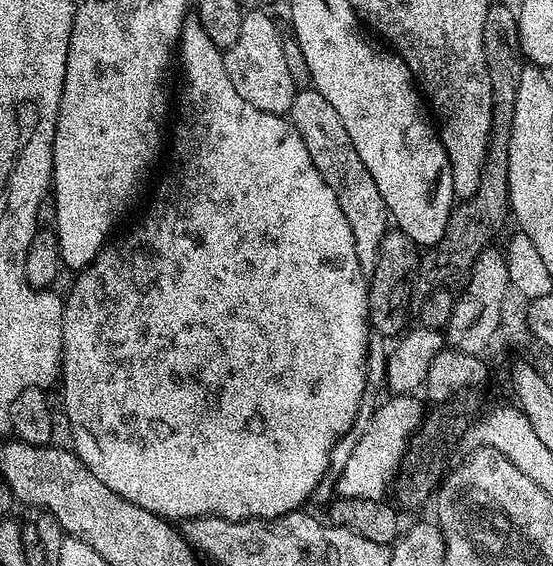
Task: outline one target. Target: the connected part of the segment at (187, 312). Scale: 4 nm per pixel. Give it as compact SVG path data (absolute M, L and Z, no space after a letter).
M189 17L189 18L186 18L186 20L185 20L185 24L184 24L184 25L183 25L183 29L182 29L182 30L181 30L181 42L180 42L180 44L179 44L179 63L180 63L180 59L181 59L181 63L182 63L182 65L183 65L183 66L185 66L185 88L183 88L183 89L182 89L182 91L181 91L181 108L179 108L179 109L178 109L178 111L177 111L177 108L176 108L176 111L175 111L175 119L176 119L176 115L177 115L177 123L178 123L178 127L177 127L177 128L175 128L175 129L174 129L174 131L173 131L173 156L171 156L171 157L170 157L170 159L169 159L169 172L167 172L167 173L166 173L166 175L165 175L165 176L163 176L163 177L162 177L162 179L161 179L161 184L159 184L159 185L158 185L158 187L157 187L157 196L155 196L155 197L154 197L154 199L153 199L153 204L151 204L151 205L150 205L150 207L149 207L149 212L147 212L147 213L146 213L146 215L145 215L145 216L143 216L143 217L142 217L142 219L141 219L141 224L139 224L139 225L138 225L138 227L137 227L137 228L135 228L135 229L134 229L134 231L133 231L133 232L131 232L131 233L130 233L130 235L129 235L129 244L127 244L127 245L126 245L126 247L121 247L121 248L119 248L119 249L118 249L118 251L117 251L117 255L112 255L112 253L111 253L111 252L109 252L109 249L105 249L105 250L102 250L102 252L101 252L101 254L100 254L100 256L99 256L99 259L100 259L100 261L94 261L94 262L92 262L92 263L90 263L90 264L89 264L89 266L88 266L88 267L86 267L86 268L85 268L85 270L84 270L84 271L82 271L82 272L80 272L80 274L78 274L78 275L77 275L77 276L76 276L76 278L74 278L74 279L77 279L77 280L75 280L75 281L74 281L74 283L73 283L73 288L71 288L71 289L70 289L70 291L69 291L69 295L68 295L68 294L66 294L66 295L65 295L65 296L64 296L64 301L65 301L65 312L64 312L64 313L63 313L63 325L62 325L62 326L61 326L61 328L62 328L62 329L63 329L63 341L62 341L62 342L61 342L61 354L62 354L62 356L63 356L63 366L62 366L62 368L61 368L61 374L60 374L60 376L59 376L59 388L60 388L60 387L61 387L61 395L62 395L62 397L63 397L63 398L65 398L65 415L66 415L66 417L67 417L67 418L69 418L69 427L70 427L70 429L71 429L71 430L73 430L73 443L72 443L72 442L71 442L71 447L72 447L72 450L74 450L74 451L76 451L76 453L77 453L77 455L78 455L78 457L80 457L80 459L81 459L81 460L82 460L82 461L83 461L83 465L87 465L87 469L91 469L91 473L95 473L95 477L99 477L99 481L103 481L103 485L107 485L107 489L111 489L111 490L112 490L112 491L114 491L114 492L115 492L115 493L119 493L119 497L123 497L123 498L124 498L124 499L126 499L126 500L127 500L127 502L128 502L128 503L134 503L134 504L135 504L135 505L139 505L139 509L147 509L147 510L148 510L148 511L149 511L149 512L150 512L150 513L151 513L151 514L152 514L152 515L157 515L157 516L159 516L159 518L161 518L161 519L164 519L164 520L166 520L166 521L186 521L186 520L188 520L188 519L195 519L195 518L199 518L199 517L201 517L201 516L207 516L207 515L218 515L218 516L219 516L219 517L223 517L223 518L224 518L224 519L267 519L267 520L270 520L270 519L274 519L274 518L275 518L275 517L279 517L279 516L280 516L280 515L286 515L286 514L287 514L287 513L291 513L291 512L292 512L292 511L295 511L295 510L298 510L298 509L301 509L301 508L304 508L304 507L305 507L305 506L306 506L306 504L305 504L305 498L307 498L307 497L308 497L308 495L309 495L309 498L310 498L310 496L312 496L312 495L313 495L313 494L314 494L314 492L316 492L316 489L317 489L317 486L318 486L318 485L319 485L319 483L320 483L320 481L321 481L321 479L322 479L322 478L323 478L323 477L324 477L324 475L325 475L325 471L326 471L326 470L327 470L327 469L328 469L328 467L329 467L329 458L330 458L330 457L331 457L331 453L332 453L332 447L333 447L333 446L334 446L334 445L335 445L335 444L336 444L336 442L337 442L337 441L339 441L339 440L340 440L340 439L341 439L341 438L343 438L343 436L344 436L344 435L345 435L345 434L347 434L347 433L348 433L348 431L349 431L349 430L350 430L350 429L351 429L351 427L352 427L352 425L353 425L353 422L354 422L354 421L355 421L355 419L356 419L356 414L357 414L357 413L359 413L359 407L360 407L360 397L361 397L361 396L362 396L362 395L363 395L363 391L364 391L364 385L365 385L365 375L366 375L366 374L367 374L367 373L368 373L368 357L369 357L369 355L368 355L368 347L369 347L369 334L370 334L370 332L371 332L371 328L370 328L370 325L369 325L369 285L368 285L368 282L367 282L367 277L366 277L366 276L365 276L365 274L364 274L364 273L363 273L363 269L362 269L362 268L361 268L361 266L360 266L360 265L359 265L359 257L355 257L355 237L351 237L351 225L347 225L347 217L343 217L343 209L339 209L339 201L338 201L338 200L337 200L337 198L336 198L336 197L335 197L335 193L331 193L331 185L327 185L327 181L323 181L323 177L319 177L319 169L315 169L315 161L311 161L311 153L307 153L307 145L303 145L303 137L299 137L299 133L298 133L298 132L297 132L297 130L296 130L296 129L295 129L295 128L293 128L293 124L292 124L292 123L290 123L290 122L289 122L289 120L288 120L288 118L286 118L286 116L285 116L285 115L272 115L272 114L271 114L271 113L267 113L267 112L266 112L266 111L264 111L264 110L263 110L263 109L255 109L255 105L251 105L251 104L250 104L250 103L248 103L248 102L247 102L247 101L243 101L243 97L239 97L239 93L235 93L235 85L231 85L231 77L227 77L227 69L226 69L226 68L225 68L225 57L224 57L224 54L223 54L223 51L222 51L222 48L219 48L219 47L217 47L217 46L216 46L216 45L215 45L215 41L211 41L211 37L207 37L207 29L203 29L203 25L202 25L202 24L201 24L201 23L199 23L199 22L197 22L197 20L196 20L196 18L193 18L193 17Z

